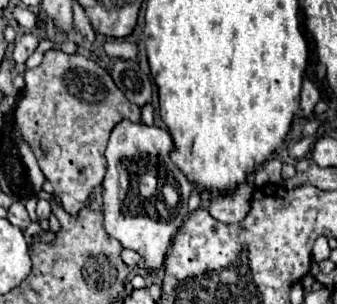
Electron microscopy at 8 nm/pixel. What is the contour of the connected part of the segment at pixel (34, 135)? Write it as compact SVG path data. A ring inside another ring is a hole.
M48 50L42 58L42 64L38 68L32 68L24 74L26 86L20 94L20 100L16 104L16 126L18 134L28 140L34 156L38 158L38 166L44 172L46 180L54 186L54 194L58 196L60 204L68 214L76 214L92 194L94 186L102 184L102 178L106 174L106 158L104 150L108 144L108 136L120 120L128 118L132 122L140 122L140 108L128 98L124 98L122 92L118 92L112 76L94 60L82 56L82 54L66 54L62 50Z

